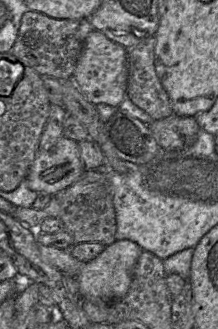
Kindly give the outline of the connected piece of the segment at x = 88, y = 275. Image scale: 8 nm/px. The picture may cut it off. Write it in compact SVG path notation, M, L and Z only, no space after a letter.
M123 239L115 240L105 246L104 250L94 259L82 262L76 259L70 250L59 249L38 243L42 259L56 267L62 273L75 274L79 283L79 291L84 299L112 301L123 298L130 287L133 271L143 249L135 242Z

